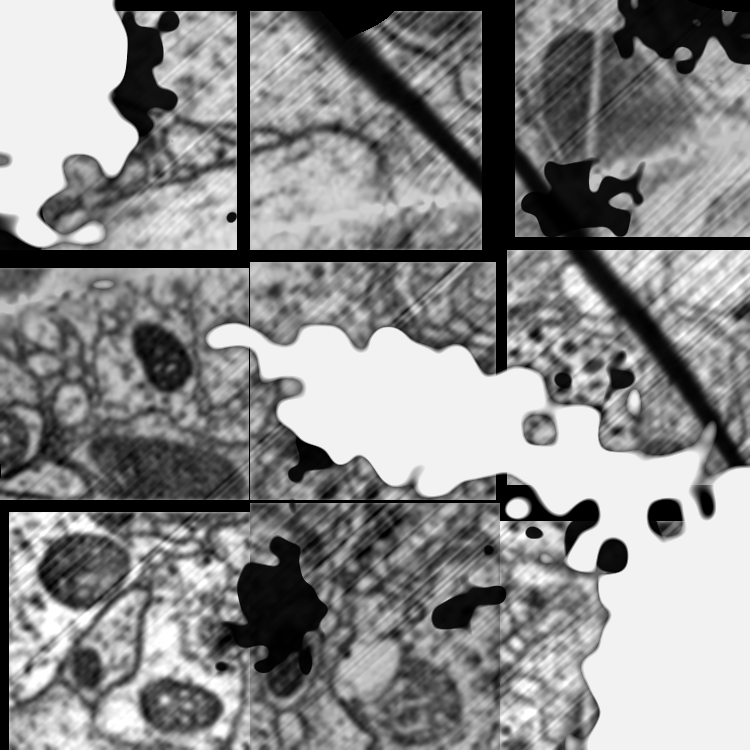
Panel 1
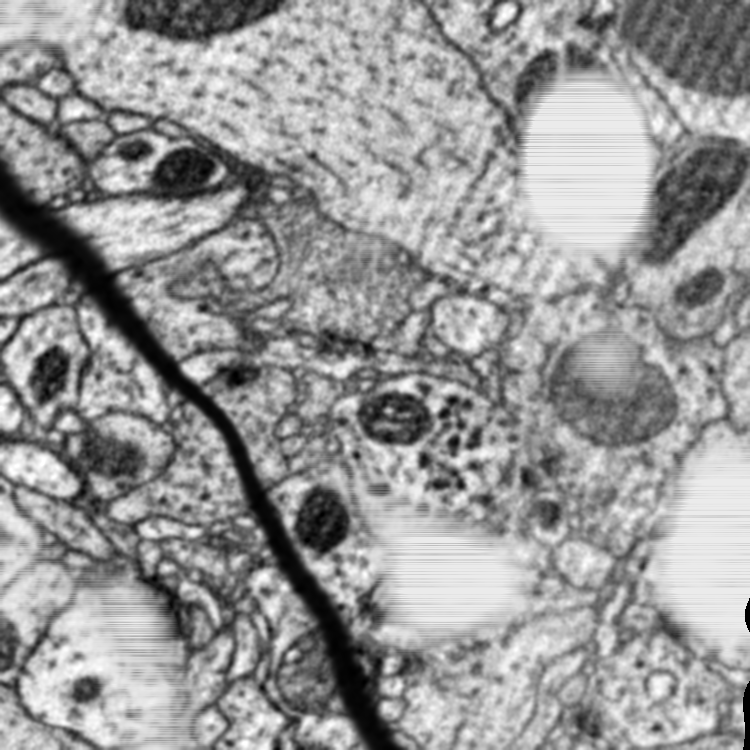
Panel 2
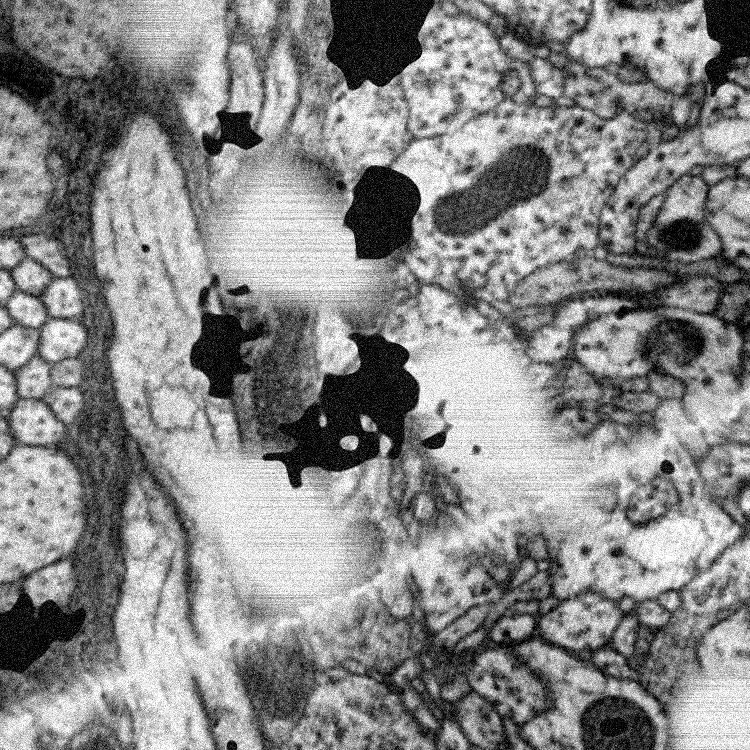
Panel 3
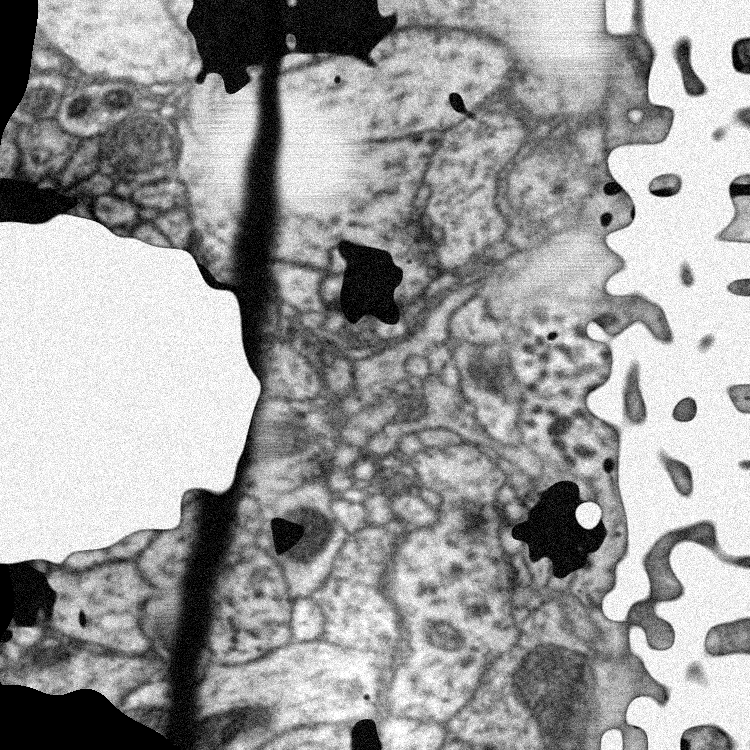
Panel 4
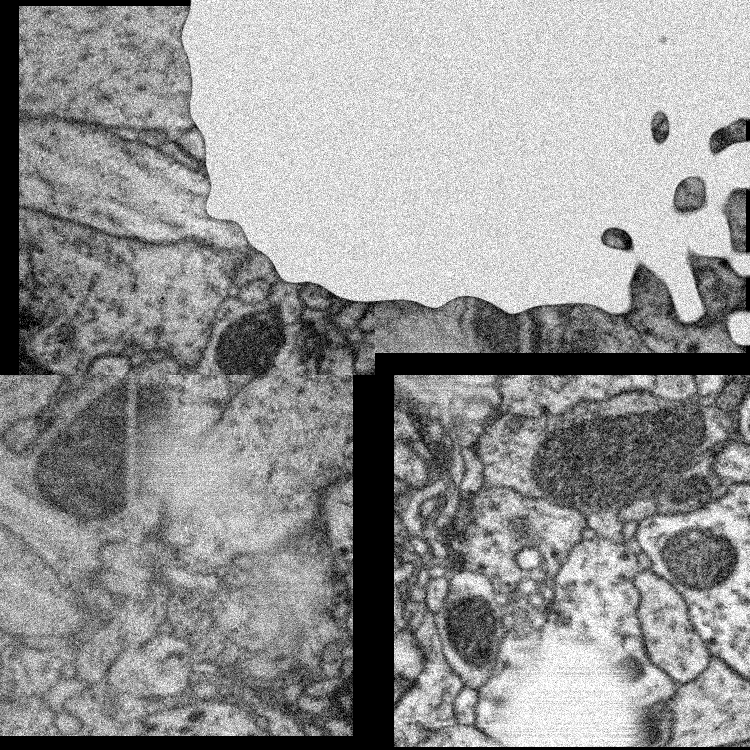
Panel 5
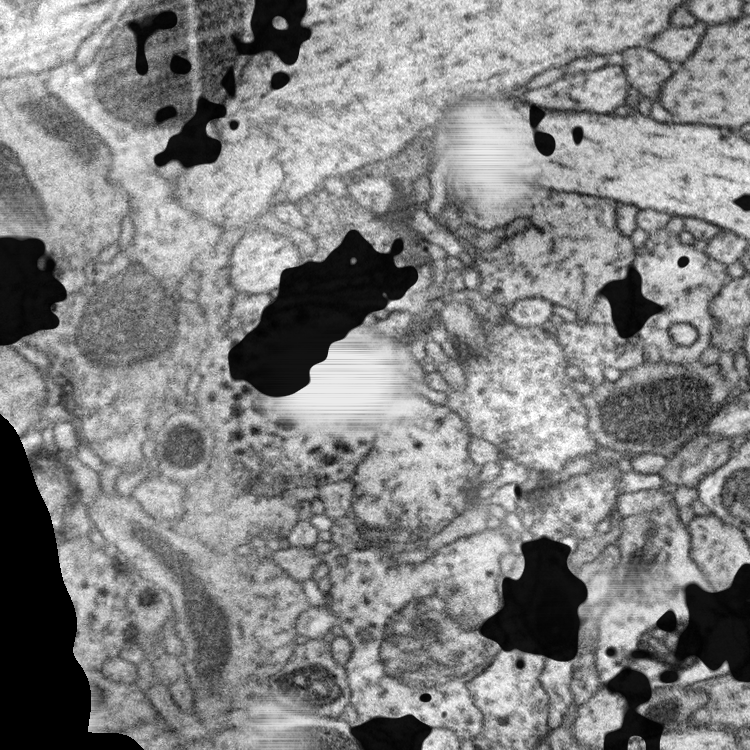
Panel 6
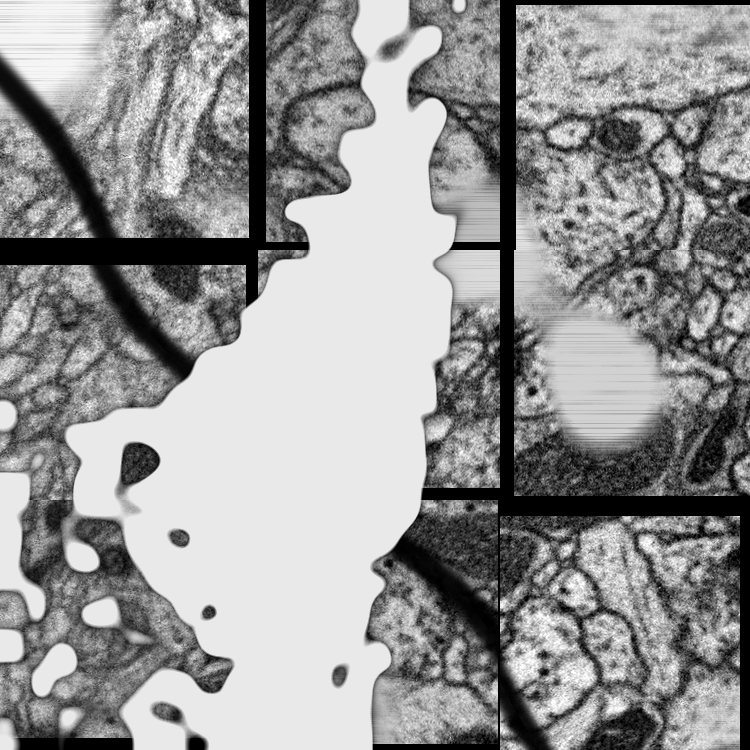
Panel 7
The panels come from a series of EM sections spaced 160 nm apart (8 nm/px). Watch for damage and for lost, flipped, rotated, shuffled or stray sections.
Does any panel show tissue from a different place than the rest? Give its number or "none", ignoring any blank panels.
3

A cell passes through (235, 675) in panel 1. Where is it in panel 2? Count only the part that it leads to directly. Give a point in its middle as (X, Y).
(80, 678)

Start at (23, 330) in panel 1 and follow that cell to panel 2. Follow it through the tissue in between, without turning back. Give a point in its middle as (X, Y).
(47, 281)

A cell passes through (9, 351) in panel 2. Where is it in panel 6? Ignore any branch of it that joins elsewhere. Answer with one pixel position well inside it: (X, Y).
(743, 300)

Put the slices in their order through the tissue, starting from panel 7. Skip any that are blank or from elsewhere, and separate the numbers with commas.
7, 4, 5, 1, 6, 2

